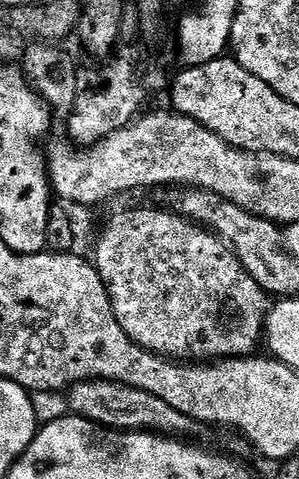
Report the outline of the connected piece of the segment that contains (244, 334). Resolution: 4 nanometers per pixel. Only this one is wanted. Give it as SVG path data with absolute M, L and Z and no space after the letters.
M144 207L141 211L120 211L104 227L104 232L100 235L100 240L96 243L96 256L94 262L102 281L106 285L106 293L112 302L114 317L118 317L118 325L126 329L126 333L134 340L139 347L144 347L147 351L153 351L156 355L162 355L166 359L177 361L215 361L218 359L243 359L257 354L256 346L261 346L264 339L264 323L268 319L270 310L270 296L268 292L246 273L242 261L232 252L232 248L210 231L205 231L203 227L191 223L189 219L183 219L181 215L173 213L171 210L151 211Z

